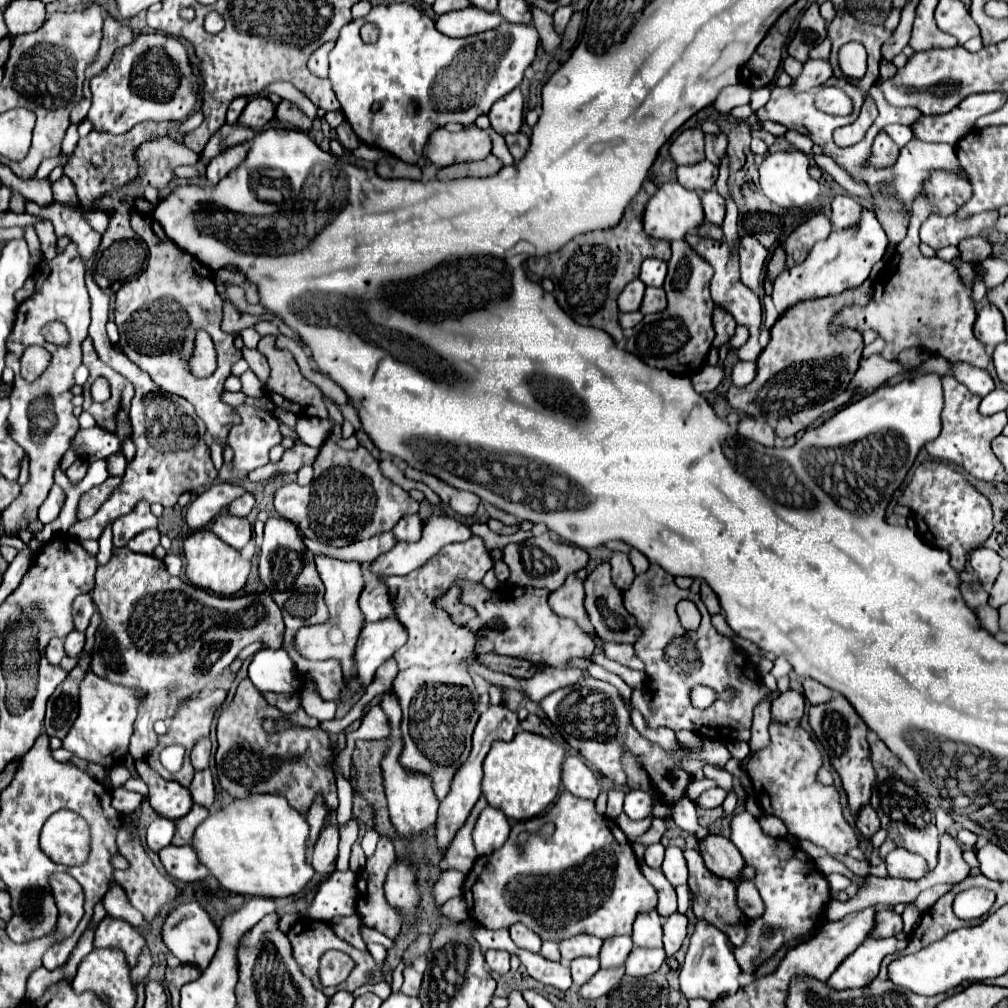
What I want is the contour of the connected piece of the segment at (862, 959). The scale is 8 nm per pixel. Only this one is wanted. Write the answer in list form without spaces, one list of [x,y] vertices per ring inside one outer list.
[[[904,932],[892,938],[866,938],[848,958],[844,958],[836,972],[826,980],[826,986],[832,990],[850,990],[866,986],[880,972],[884,956],[904,950],[910,940],[912,936]]]

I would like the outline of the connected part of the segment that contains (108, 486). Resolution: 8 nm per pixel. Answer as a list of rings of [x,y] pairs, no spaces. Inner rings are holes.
[[[108,478],[102,484],[94,486],[92,490],[88,490],[78,506],[78,520],[90,518],[92,514],[96,514],[96,510],[100,508],[100,504],[104,504],[104,500],[110,496],[110,492],[120,484],[120,478]]]

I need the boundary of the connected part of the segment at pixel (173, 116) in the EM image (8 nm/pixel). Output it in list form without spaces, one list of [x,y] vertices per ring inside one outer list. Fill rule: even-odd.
[[[140,34],[134,38],[132,44],[122,46],[114,52],[110,64],[100,76],[94,76],[90,80],[90,92],[92,92],[92,106],[88,112],[88,120],[94,130],[104,130],[110,134],[124,134],[132,130],[136,124],[146,120],[156,122],[182,122],[188,118],[190,110],[196,104],[196,76],[190,70],[190,60],[186,54],[186,48],[166,34]]]

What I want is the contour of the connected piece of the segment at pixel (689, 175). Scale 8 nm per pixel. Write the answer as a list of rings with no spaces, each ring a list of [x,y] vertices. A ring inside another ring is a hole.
[[[704,160],[704,162],[694,164],[694,166],[678,166],[676,174],[678,174],[678,182],[680,182],[686,190],[708,192],[708,190],[712,190],[712,186],[716,184],[718,168],[716,168],[712,162]]]

